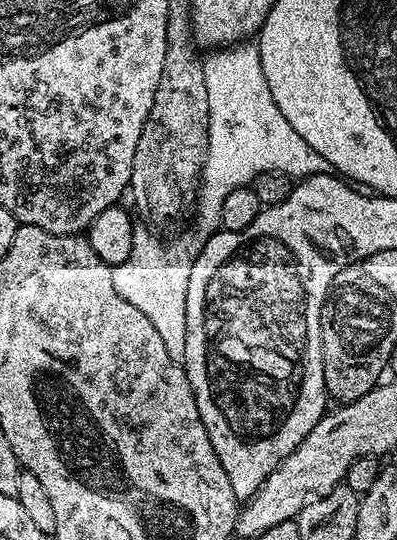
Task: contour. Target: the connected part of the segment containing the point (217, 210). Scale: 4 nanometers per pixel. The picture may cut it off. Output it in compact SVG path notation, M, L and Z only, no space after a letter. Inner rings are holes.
M241 42L224 46L213 51L209 56L212 57L203 61L206 94L210 98L208 149L200 171L200 191L194 209L196 224L204 234L217 231L222 214L222 202L226 202L226 194L230 194L230 190L249 187L252 179L258 174L281 172L293 178L303 178L329 171L326 158L322 158L318 150L312 149L303 140L302 134L298 134L298 130L294 130L294 126L286 122L282 110L278 110L278 102L274 102L274 94L270 94L270 86L266 86L266 74L262 74L260 50L255 43Z

